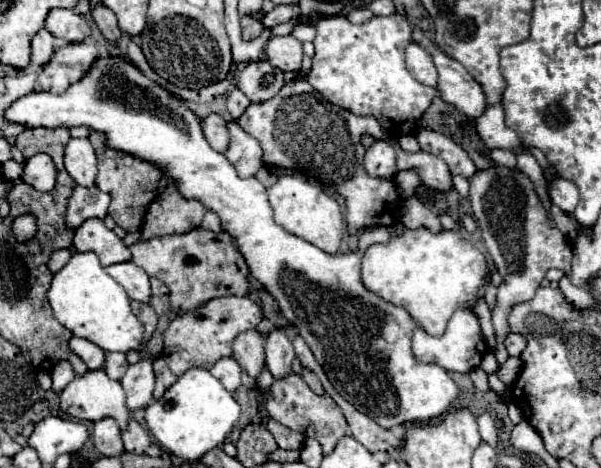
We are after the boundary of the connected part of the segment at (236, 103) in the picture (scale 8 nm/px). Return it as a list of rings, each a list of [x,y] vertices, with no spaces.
[[[233,90],[231,94],[229,94],[229,98],[227,98],[227,110],[231,112],[231,116],[237,120],[243,112],[245,112],[245,108],[249,106],[251,102],[249,102],[249,98],[245,98],[245,94],[241,94],[241,90]]]

